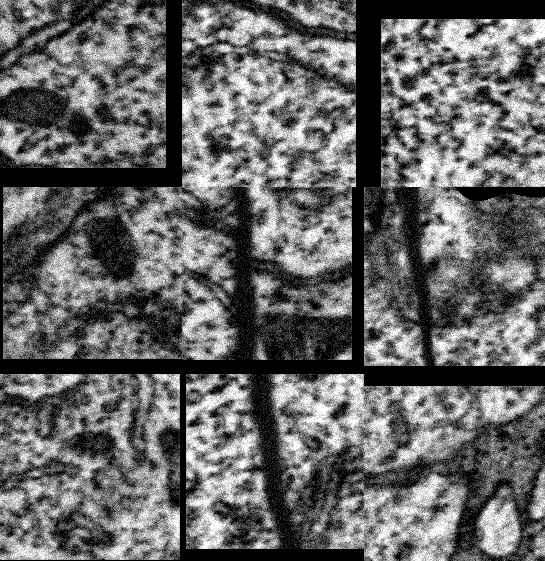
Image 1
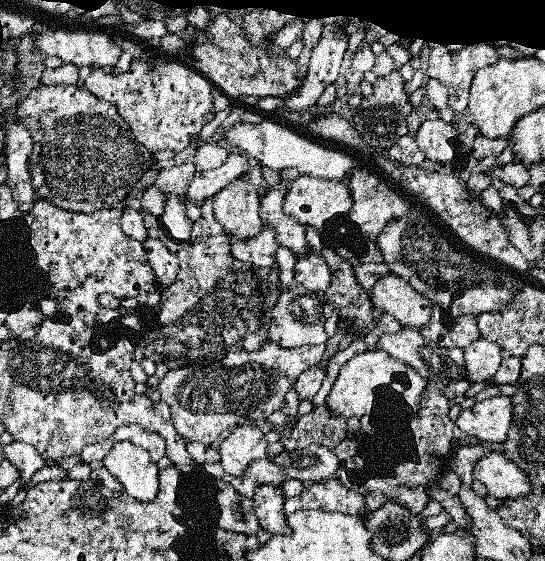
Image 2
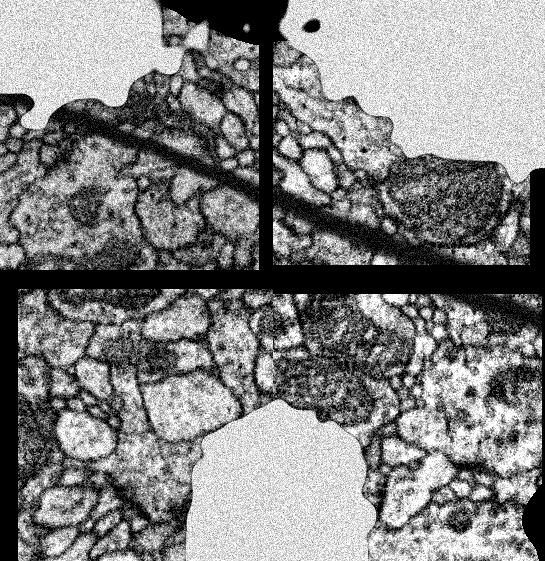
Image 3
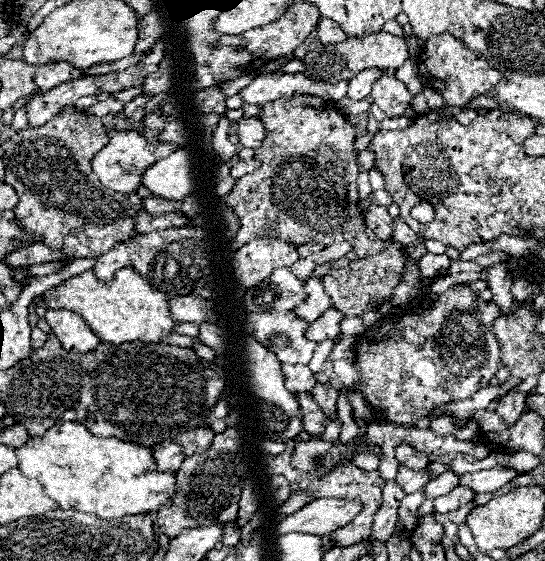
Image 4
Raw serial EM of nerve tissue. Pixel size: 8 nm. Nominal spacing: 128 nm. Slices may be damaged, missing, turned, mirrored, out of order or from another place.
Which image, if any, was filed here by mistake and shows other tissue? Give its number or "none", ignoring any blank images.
1

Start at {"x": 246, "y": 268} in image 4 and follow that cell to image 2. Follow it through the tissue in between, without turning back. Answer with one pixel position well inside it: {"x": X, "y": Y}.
{"x": 235, "y": 206}

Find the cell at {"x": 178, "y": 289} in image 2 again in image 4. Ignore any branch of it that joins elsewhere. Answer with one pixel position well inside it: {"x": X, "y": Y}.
{"x": 282, "y": 332}

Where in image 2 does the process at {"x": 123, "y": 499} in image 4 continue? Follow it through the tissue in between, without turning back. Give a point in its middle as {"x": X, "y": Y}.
{"x": 317, "y": 560}

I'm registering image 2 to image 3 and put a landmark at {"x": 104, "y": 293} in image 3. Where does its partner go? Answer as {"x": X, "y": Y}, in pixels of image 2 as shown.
{"x": 479, "y": 279}

